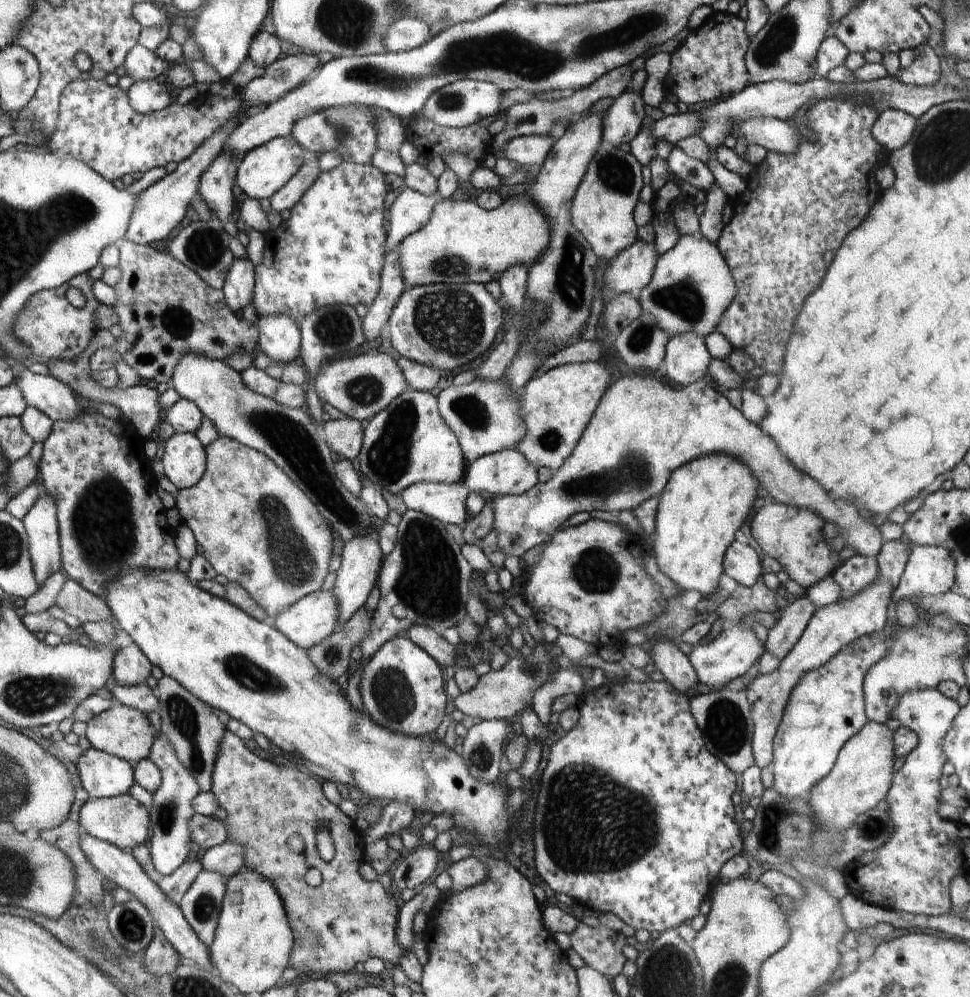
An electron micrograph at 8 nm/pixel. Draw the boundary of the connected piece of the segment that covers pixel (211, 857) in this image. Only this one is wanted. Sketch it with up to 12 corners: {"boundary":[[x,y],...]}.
{"boundary":[[226,841],[207,849],[204,869],[226,880],[245,864],[245,848]]}

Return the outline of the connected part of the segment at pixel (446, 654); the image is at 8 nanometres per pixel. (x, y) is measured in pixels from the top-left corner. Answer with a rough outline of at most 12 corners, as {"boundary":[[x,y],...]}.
{"boundary":[[412,625],[409,639],[425,650],[440,668],[454,666],[456,646],[434,629]]}

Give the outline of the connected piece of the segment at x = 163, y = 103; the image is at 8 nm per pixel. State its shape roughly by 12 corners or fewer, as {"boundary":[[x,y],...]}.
{"boundary":[[163,78],[136,81],[128,91],[137,113],[165,109],[170,86]]}

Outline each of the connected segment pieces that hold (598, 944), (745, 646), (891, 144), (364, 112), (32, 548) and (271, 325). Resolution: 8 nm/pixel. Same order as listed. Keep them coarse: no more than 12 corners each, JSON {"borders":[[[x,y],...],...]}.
{"borders":[[[580,920],[570,944],[587,967],[607,978],[627,961],[622,932]],[[746,623],[687,654],[699,682],[726,687],[765,653]],[[892,107],[879,112],[871,133],[882,146],[902,148],[917,120]],[[374,108],[322,109],[291,136],[321,155],[368,165],[377,148]],[[40,485],[21,521],[38,586],[62,571],[55,499]],[[289,316],[258,317],[262,352],[286,364],[301,354]]]}

